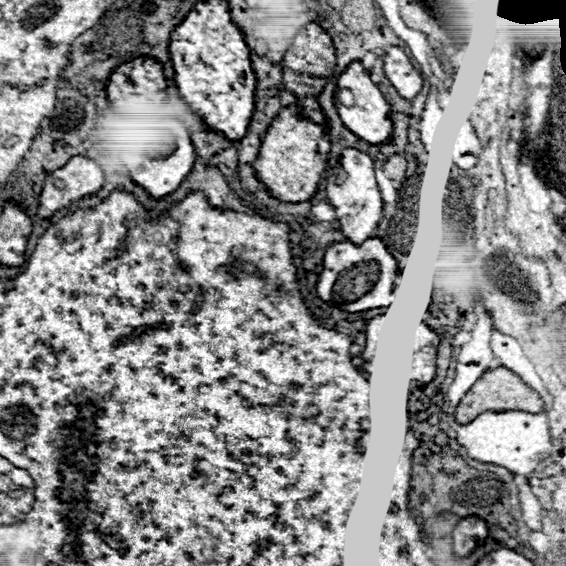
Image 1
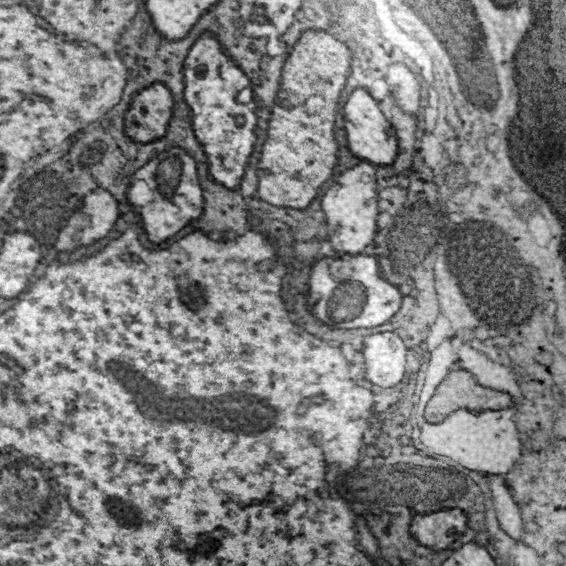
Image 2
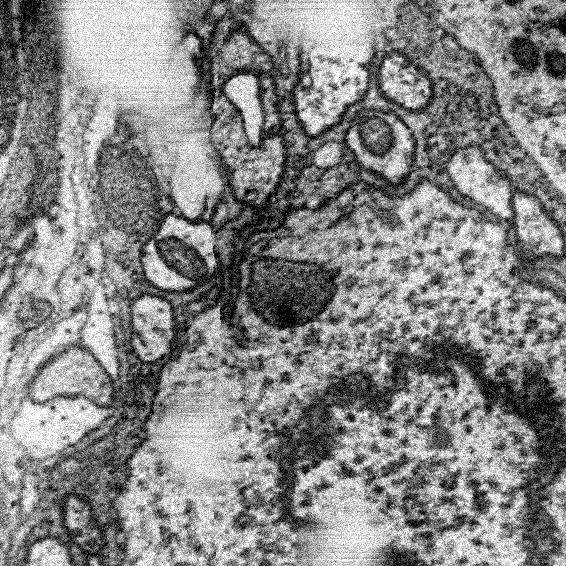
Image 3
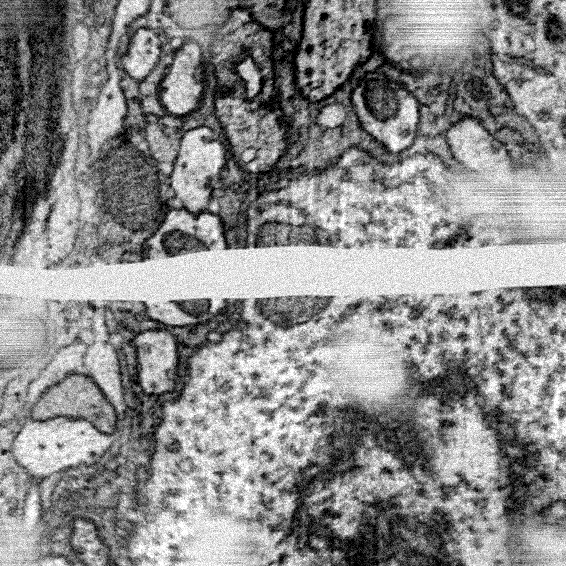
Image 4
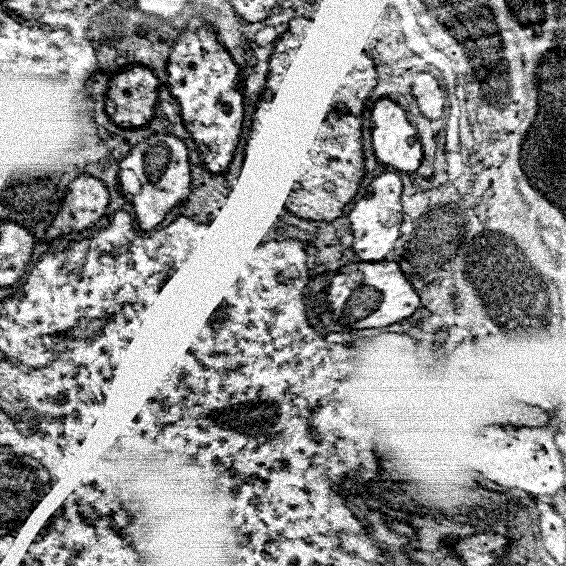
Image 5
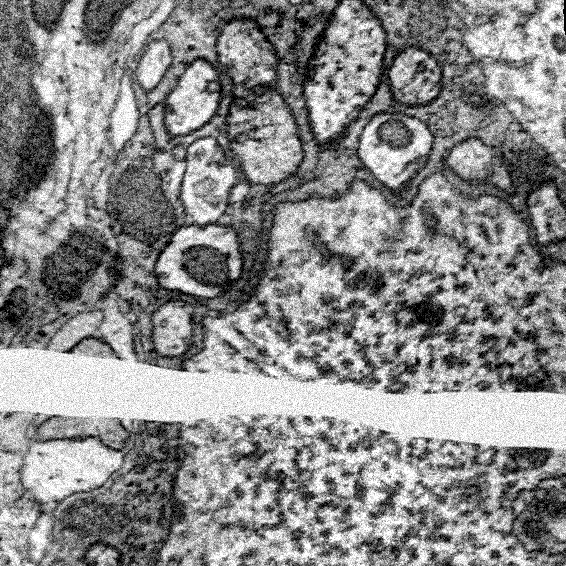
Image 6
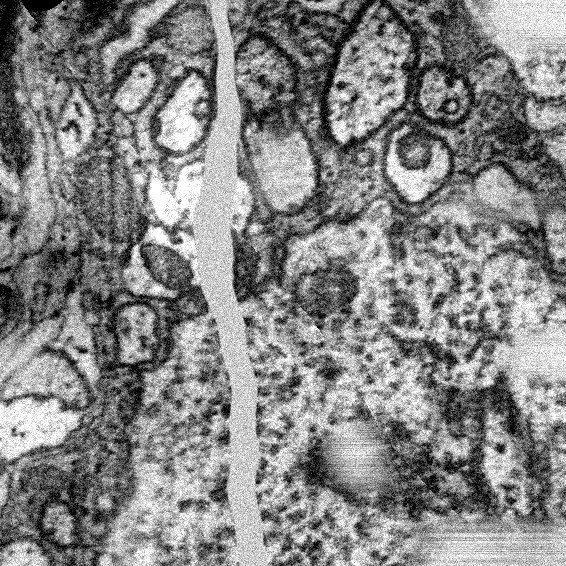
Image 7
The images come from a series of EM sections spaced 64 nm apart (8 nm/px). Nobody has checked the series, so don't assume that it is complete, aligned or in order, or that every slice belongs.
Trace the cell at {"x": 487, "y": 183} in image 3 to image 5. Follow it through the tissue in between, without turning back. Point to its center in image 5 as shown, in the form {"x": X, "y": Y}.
{"x": 86, "y": 203}

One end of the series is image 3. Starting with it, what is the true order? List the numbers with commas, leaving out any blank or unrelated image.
3, 4, 7, 1, 6, 5, 2

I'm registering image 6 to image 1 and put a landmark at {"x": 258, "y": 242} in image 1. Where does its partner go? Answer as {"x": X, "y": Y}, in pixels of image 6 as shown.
{"x": 294, "y": 222}

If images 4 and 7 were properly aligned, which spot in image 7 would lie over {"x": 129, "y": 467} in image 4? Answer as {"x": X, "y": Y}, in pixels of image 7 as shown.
{"x": 97, "y": 437}

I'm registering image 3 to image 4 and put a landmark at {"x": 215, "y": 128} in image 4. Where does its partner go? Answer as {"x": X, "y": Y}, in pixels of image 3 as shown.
{"x": 214, "y": 158}

